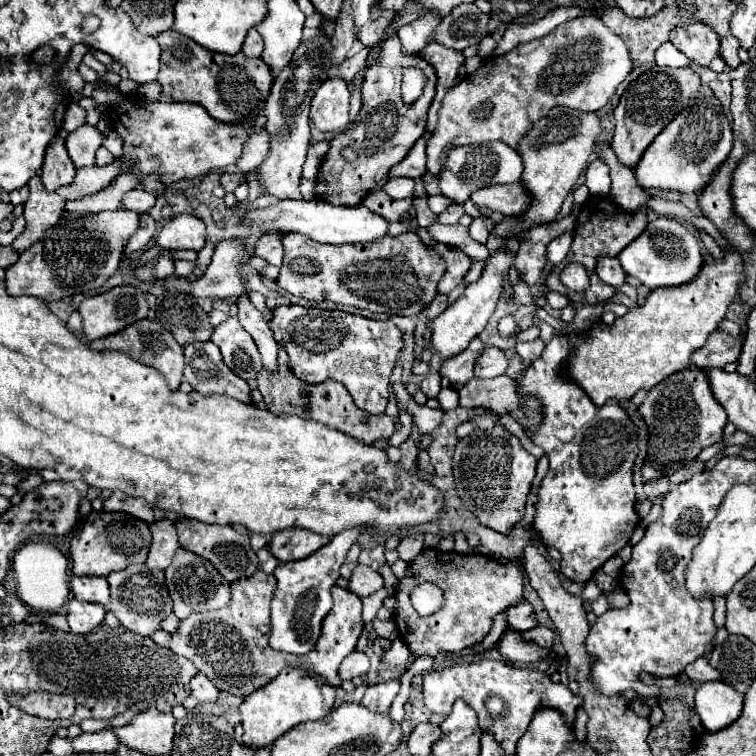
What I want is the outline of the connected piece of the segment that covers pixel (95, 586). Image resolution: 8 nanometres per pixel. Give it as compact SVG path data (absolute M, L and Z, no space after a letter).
M73 577L71 591L73 597L79 601L101 603L101 605L107 605L109 601L109 583L105 577Z

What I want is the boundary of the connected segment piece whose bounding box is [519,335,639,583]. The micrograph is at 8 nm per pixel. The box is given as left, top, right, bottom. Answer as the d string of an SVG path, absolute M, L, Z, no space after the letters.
M557 335L545 345L539 359L535 359L525 377L519 383L521 395L535 395L543 403L545 419L537 433L529 433L531 441L545 449L549 457L549 471L539 485L539 501L533 517L533 531L539 535L545 547L561 551L561 573L573 583L587 583L599 567L613 555L617 555L631 539L631 533L639 525L635 511L635 487L633 487L633 463L637 459L637 429L629 421L629 415L617 401L607 401L603 407L595 407L583 389L573 381L559 375L569 355L569 337Z

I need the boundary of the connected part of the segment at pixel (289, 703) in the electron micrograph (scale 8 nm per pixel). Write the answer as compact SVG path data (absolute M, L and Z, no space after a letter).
M285 667L271 683L247 695L239 707L243 719L243 743L247 747L267 747L277 737L309 719L323 719L335 703L335 689L327 683L315 681L305 669Z

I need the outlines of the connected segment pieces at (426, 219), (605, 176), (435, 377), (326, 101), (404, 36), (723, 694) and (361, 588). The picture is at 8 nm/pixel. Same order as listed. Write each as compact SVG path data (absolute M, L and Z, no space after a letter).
M415 197L415 211L417 211L417 225L427 229L429 225L433 225L437 221L437 215L431 213L429 205L427 205L427 199L425 197Z
M601 159L589 163L589 167L585 171L585 185L591 195L607 195L609 193L609 185L611 185L609 167Z
M427 373L425 379L421 381L421 391L431 399L431 397L437 397L437 393L441 391L441 373Z
M341 77L327 79L313 95L311 121L325 133L341 133L349 125L349 91Z
M427 15L427 17L423 17L423 21L413 21L413 23L409 23L409 25L405 25L405 27L401 27L399 31L397 31L397 37L399 37L399 41L401 41L401 51L403 51L403 55L413 55L413 53L419 53L425 45L427 45L427 41L429 41L429 37L431 37L431 33L435 31L435 25L439 23L439 17L431 17L431 15Z
M721 681L703 683L695 691L695 709L707 731L721 731L741 715L743 695Z
M357 565L351 579L349 579L349 589L357 595L357 597L367 597L375 591L379 591L383 587L383 577L381 573L373 571L367 565Z

